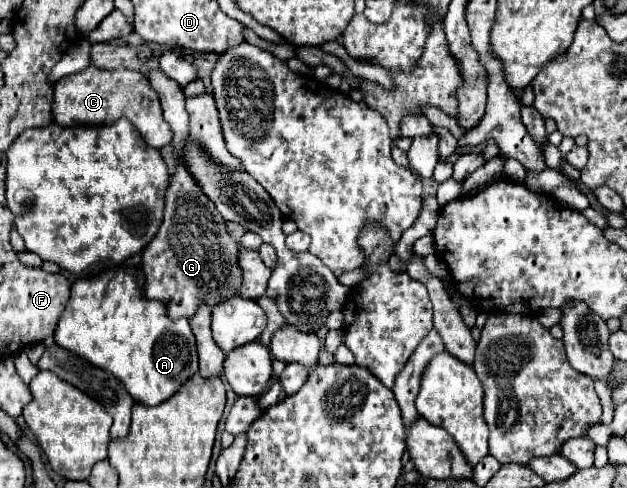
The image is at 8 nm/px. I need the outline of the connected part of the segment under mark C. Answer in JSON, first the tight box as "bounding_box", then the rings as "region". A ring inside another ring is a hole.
{"bounding_box":[54,68,172,148],"region":[[[84,68],[72,76],[66,76],[54,86],[54,120],[60,126],[102,126],[114,124],[120,118],[128,118],[148,146],[164,148],[172,142],[172,130],[162,116],[158,94],[154,94],[148,78],[142,72],[132,70],[90,70]]]}

